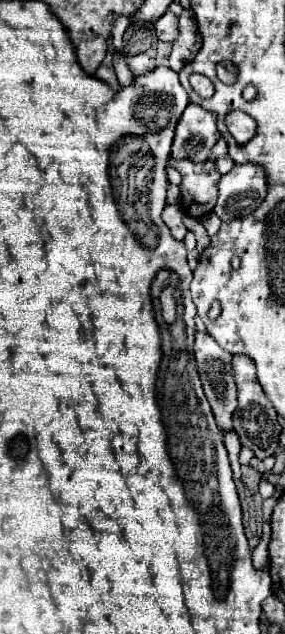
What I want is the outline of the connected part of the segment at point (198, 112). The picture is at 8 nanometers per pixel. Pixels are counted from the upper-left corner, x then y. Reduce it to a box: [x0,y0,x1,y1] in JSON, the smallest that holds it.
[172,104,220,162]

